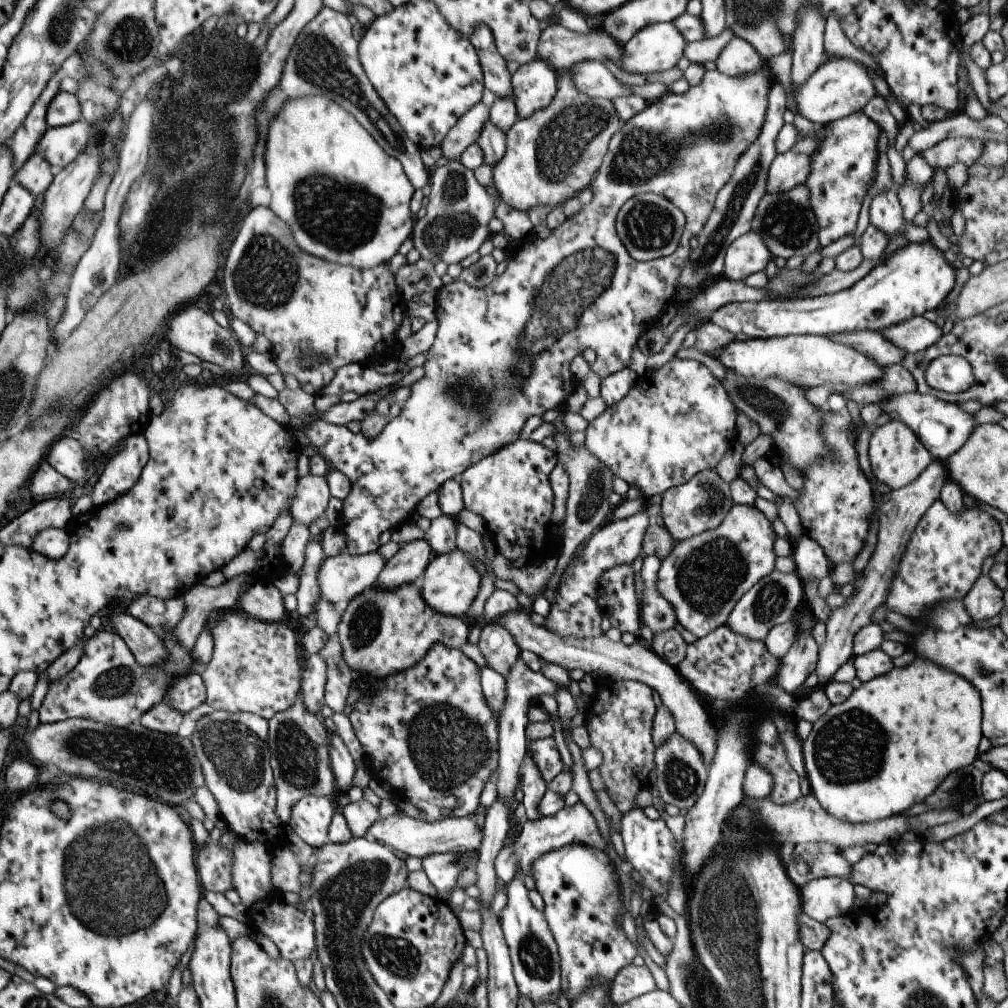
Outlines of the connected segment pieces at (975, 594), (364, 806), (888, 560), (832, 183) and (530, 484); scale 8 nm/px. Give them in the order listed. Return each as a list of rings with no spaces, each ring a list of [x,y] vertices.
[[[980,575],[971,590],[965,594],[962,604],[973,621],[989,620],[1001,611],[1003,594],[989,576]]]
[[[344,799],[337,806],[338,812],[347,822],[347,828],[353,837],[364,837],[366,831],[377,818],[377,806],[373,806],[367,800],[360,799],[357,802],[345,801]]]
[[[932,459],[925,470],[906,486],[893,490],[884,496],[882,502],[879,498],[879,511],[877,518],[879,521],[879,530],[877,532],[877,543],[875,549],[867,562],[867,566],[861,571],[859,580],[854,585],[846,589],[845,604],[841,608],[833,608],[827,616],[825,622],[825,640],[817,652],[817,663],[814,672],[817,677],[817,687],[824,687],[827,682],[831,681],[837,668],[848,662],[852,657],[852,639],[855,632],[861,626],[867,626],[870,622],[871,612],[878,606],[883,605],[889,584],[893,576],[897,574],[899,558],[905,550],[907,540],[913,534],[913,528],[917,526],[919,518],[923,516],[925,510],[938,500],[940,489],[948,480],[946,464],[941,460]]]
[[[859,110],[825,125],[815,133],[817,150],[809,156],[811,170],[804,184],[809,190],[809,208],[819,224],[819,248],[855,231],[859,208],[876,165],[879,132],[878,125]]]
[[[517,438],[513,444],[503,446],[501,450],[481,458],[473,466],[469,466],[459,476],[459,487],[463,500],[463,509],[480,516],[485,524],[485,534],[495,548],[495,553],[501,554],[512,565],[515,560],[524,560],[526,563],[543,560],[552,551],[551,527],[549,518],[553,510],[553,494],[549,484],[549,473],[556,466],[556,454],[541,446],[540,443],[531,442],[526,438]]]

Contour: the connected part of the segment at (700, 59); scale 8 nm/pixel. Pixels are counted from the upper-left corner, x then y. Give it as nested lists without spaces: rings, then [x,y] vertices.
[[[725,26],[714,38],[705,38],[699,42],[687,43],[683,48],[683,57],[689,60],[689,63],[703,65],[705,61],[715,62],[721,54],[721,48],[727,46],[727,42],[733,38],[735,34],[731,32],[731,28]]]

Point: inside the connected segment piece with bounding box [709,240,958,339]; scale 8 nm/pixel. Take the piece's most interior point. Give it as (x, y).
(915, 279)

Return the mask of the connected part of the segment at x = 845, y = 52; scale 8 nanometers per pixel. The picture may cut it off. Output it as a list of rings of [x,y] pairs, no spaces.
[[[831,12],[825,20],[823,30],[824,57],[829,58],[829,56],[833,56],[834,59],[857,61],[865,66],[866,69],[876,72],[875,74],[877,74],[879,78],[883,78],[877,62],[866,52],[855,48],[853,44],[849,42],[849,39],[845,37],[834,13]]]

